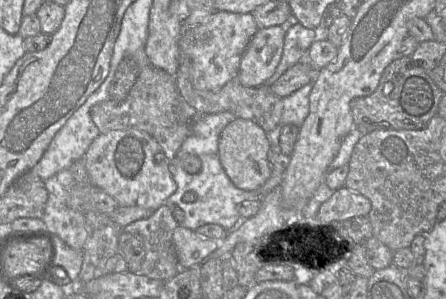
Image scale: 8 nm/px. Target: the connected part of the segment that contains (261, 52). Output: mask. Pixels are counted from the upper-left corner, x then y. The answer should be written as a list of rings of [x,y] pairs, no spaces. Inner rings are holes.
[[[284,25],[257,31],[241,57],[237,78],[243,86],[261,86],[275,73],[283,54],[285,36]]]

